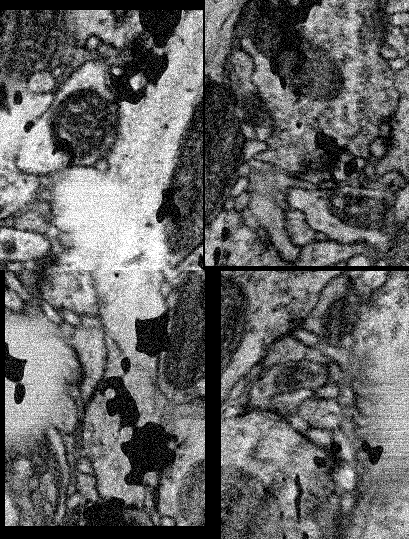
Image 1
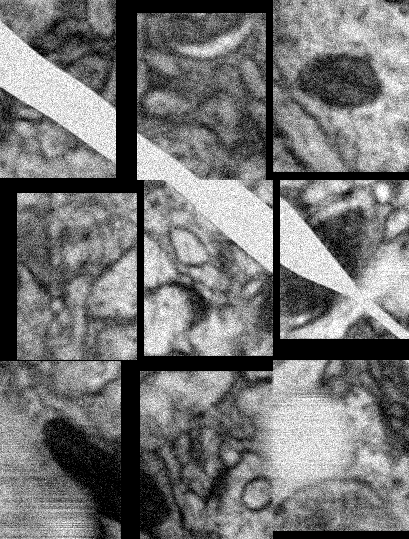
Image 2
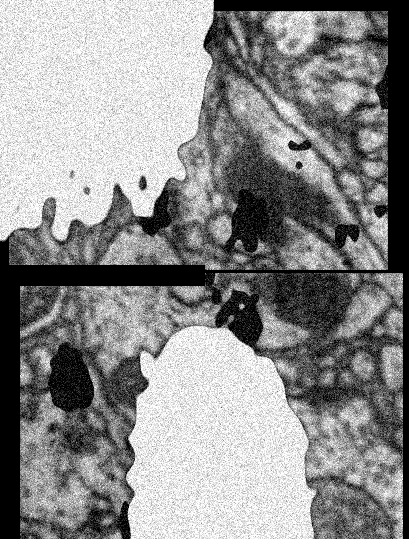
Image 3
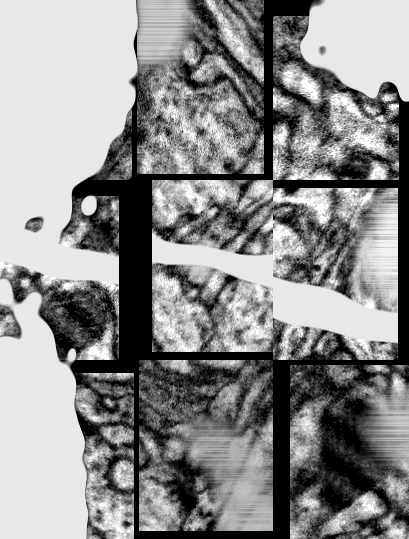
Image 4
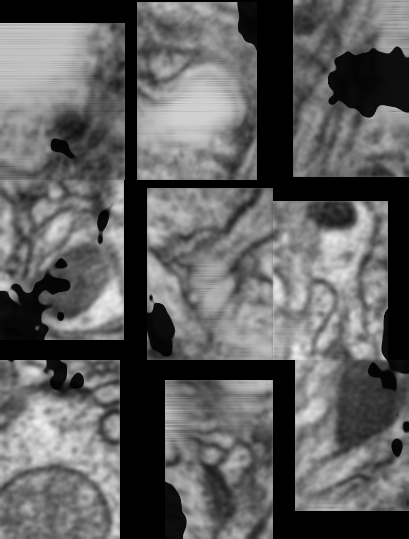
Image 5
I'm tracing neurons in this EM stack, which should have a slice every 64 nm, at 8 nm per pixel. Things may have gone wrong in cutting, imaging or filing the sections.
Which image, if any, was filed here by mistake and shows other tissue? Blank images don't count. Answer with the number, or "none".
1

